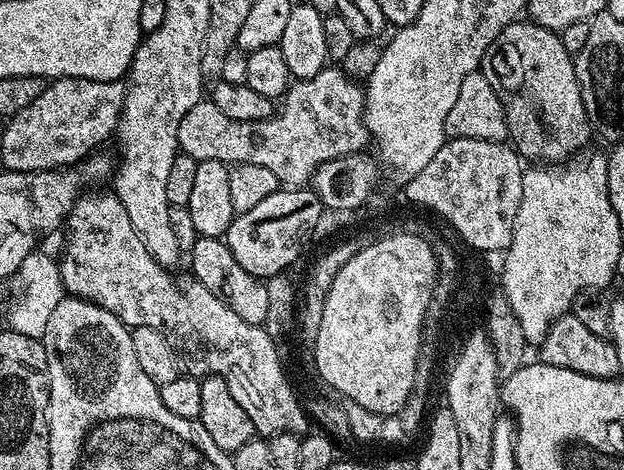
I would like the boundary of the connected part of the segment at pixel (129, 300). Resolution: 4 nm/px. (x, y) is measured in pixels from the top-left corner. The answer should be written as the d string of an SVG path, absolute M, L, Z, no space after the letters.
M113 194L86 195L79 195L68 217L70 237L66 240L66 253L60 256L63 289L71 297L89 300L90 303L116 314L116 318L120 318L129 329L140 326L159 328L170 347L183 357L186 355L194 360L210 360L213 356L218 356L222 363L220 375L228 382L232 398L236 398L236 402L244 406L248 418L252 418L255 433L266 438L270 438L273 432L284 431L285 428L291 428L297 434L305 433L307 413L302 404L298 405L298 400L286 381L286 372L282 369L283 357L279 356L272 338L268 338L265 327L244 322L244 318L239 318L231 308L224 306L224 302L220 302L220 298L216 298L212 290L208 290L196 279L187 279L187 284L178 289L177 282L170 277L171 273L154 260L140 234L136 234L128 218L128 210L124 210L124 202L120 202L120 198Z

